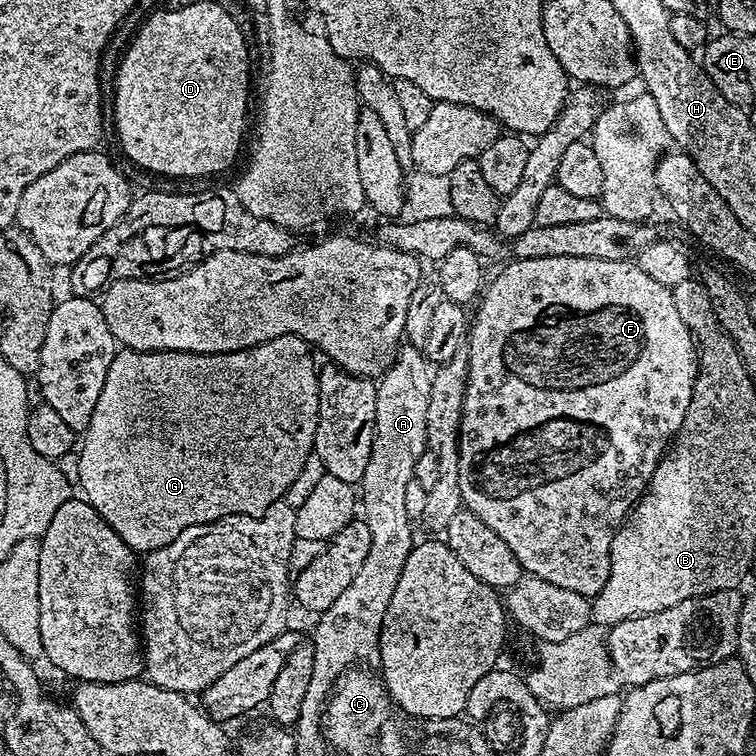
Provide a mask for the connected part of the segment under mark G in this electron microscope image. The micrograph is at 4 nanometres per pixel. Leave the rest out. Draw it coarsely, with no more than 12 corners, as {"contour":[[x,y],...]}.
{"contour":[[301,336],[117,351],[83,499],[137,554],[283,501]]}

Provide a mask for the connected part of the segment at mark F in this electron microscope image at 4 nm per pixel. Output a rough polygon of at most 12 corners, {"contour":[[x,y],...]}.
{"contour":[[513,259],[459,499],[594,598],[700,370],[629,260]]}

